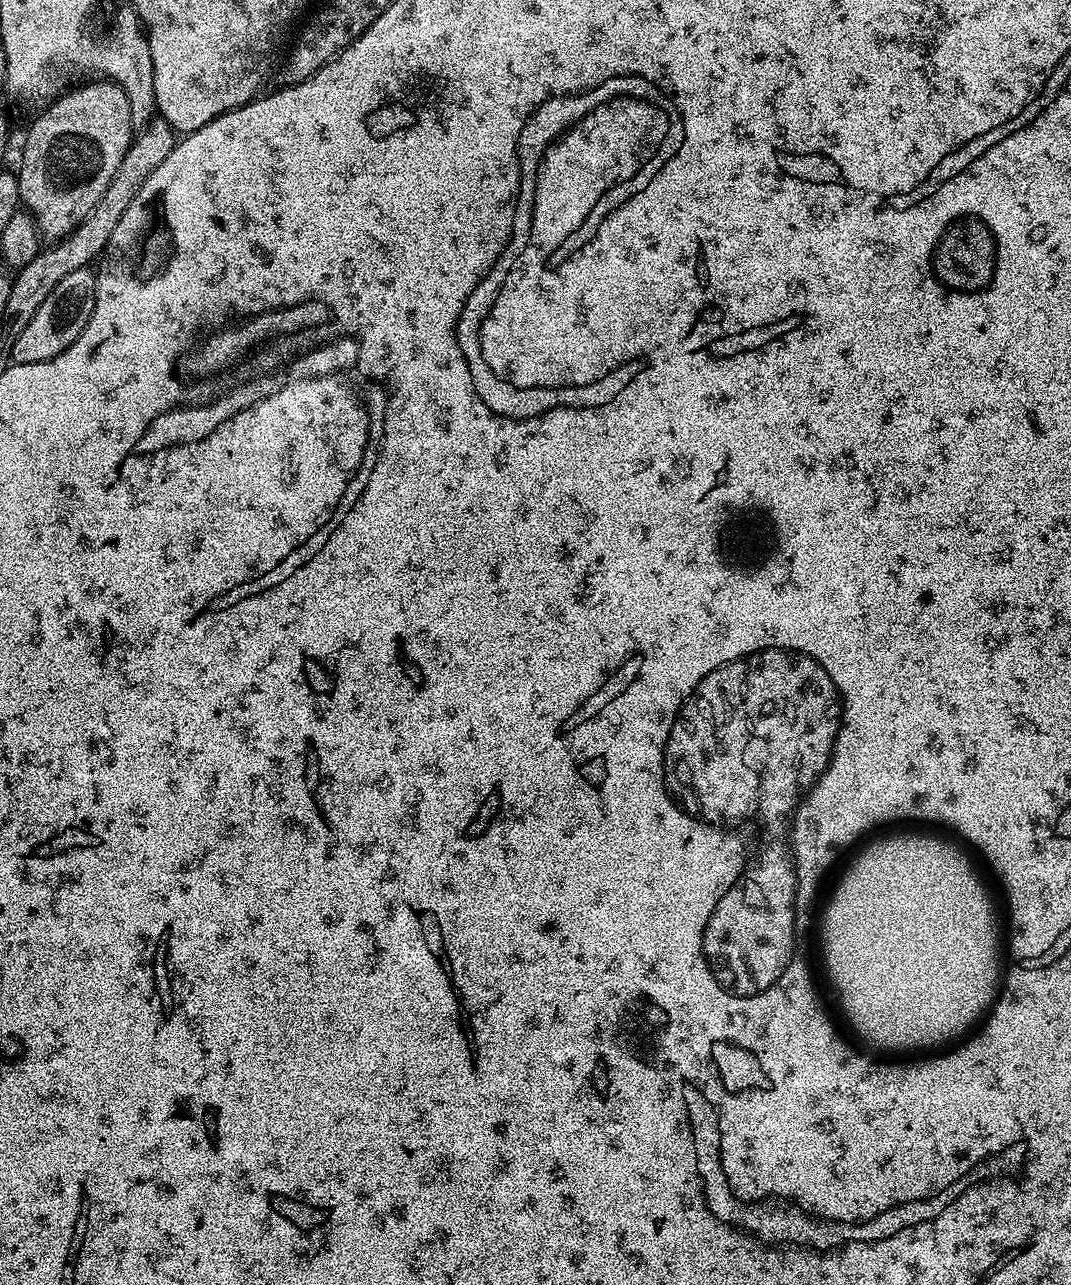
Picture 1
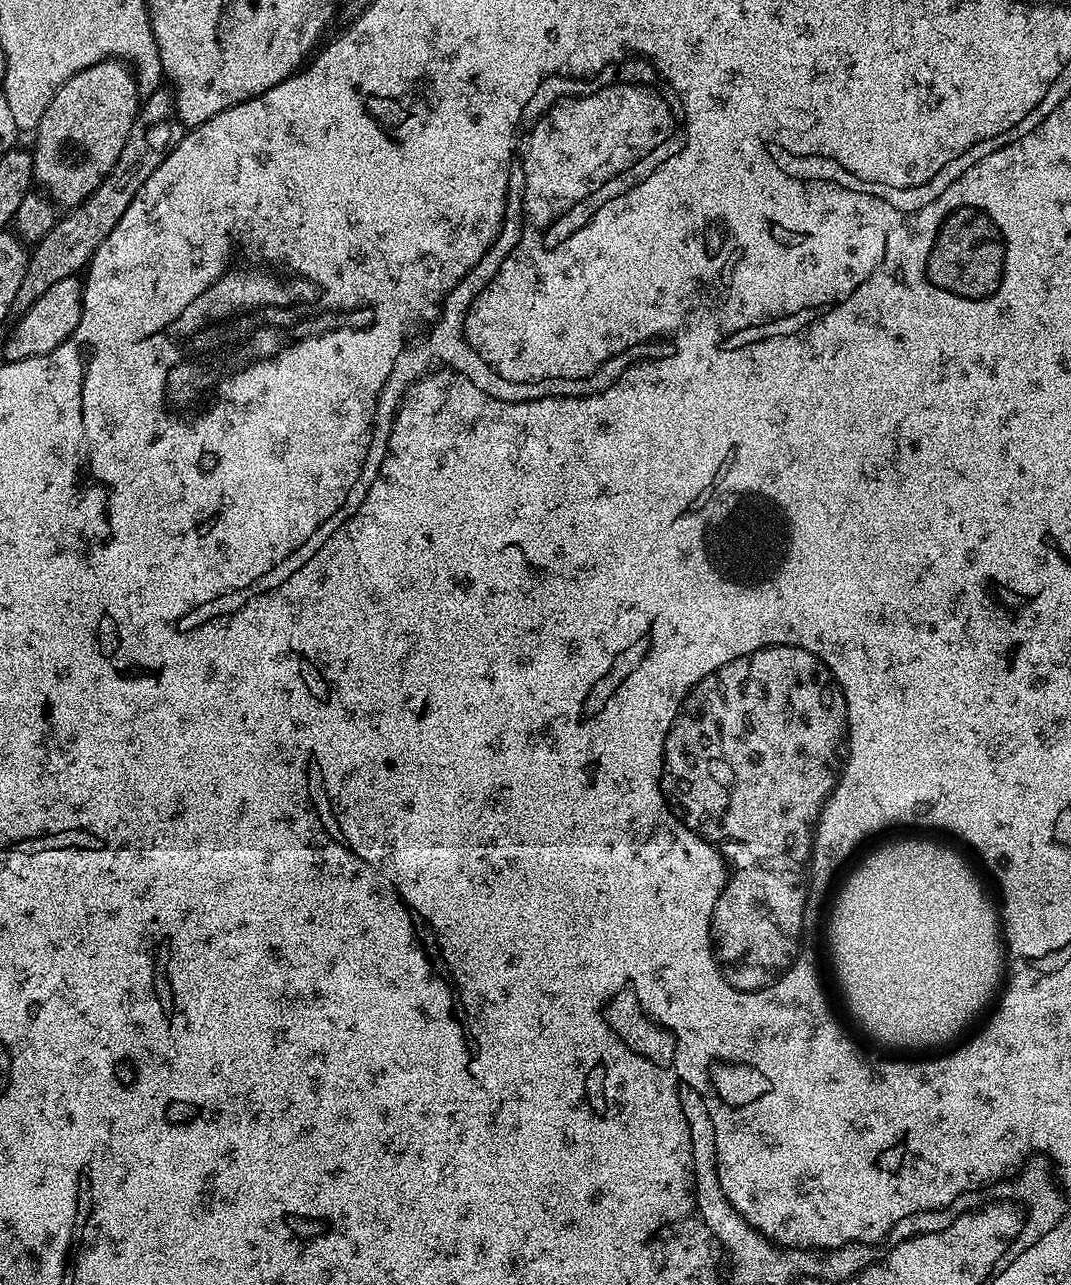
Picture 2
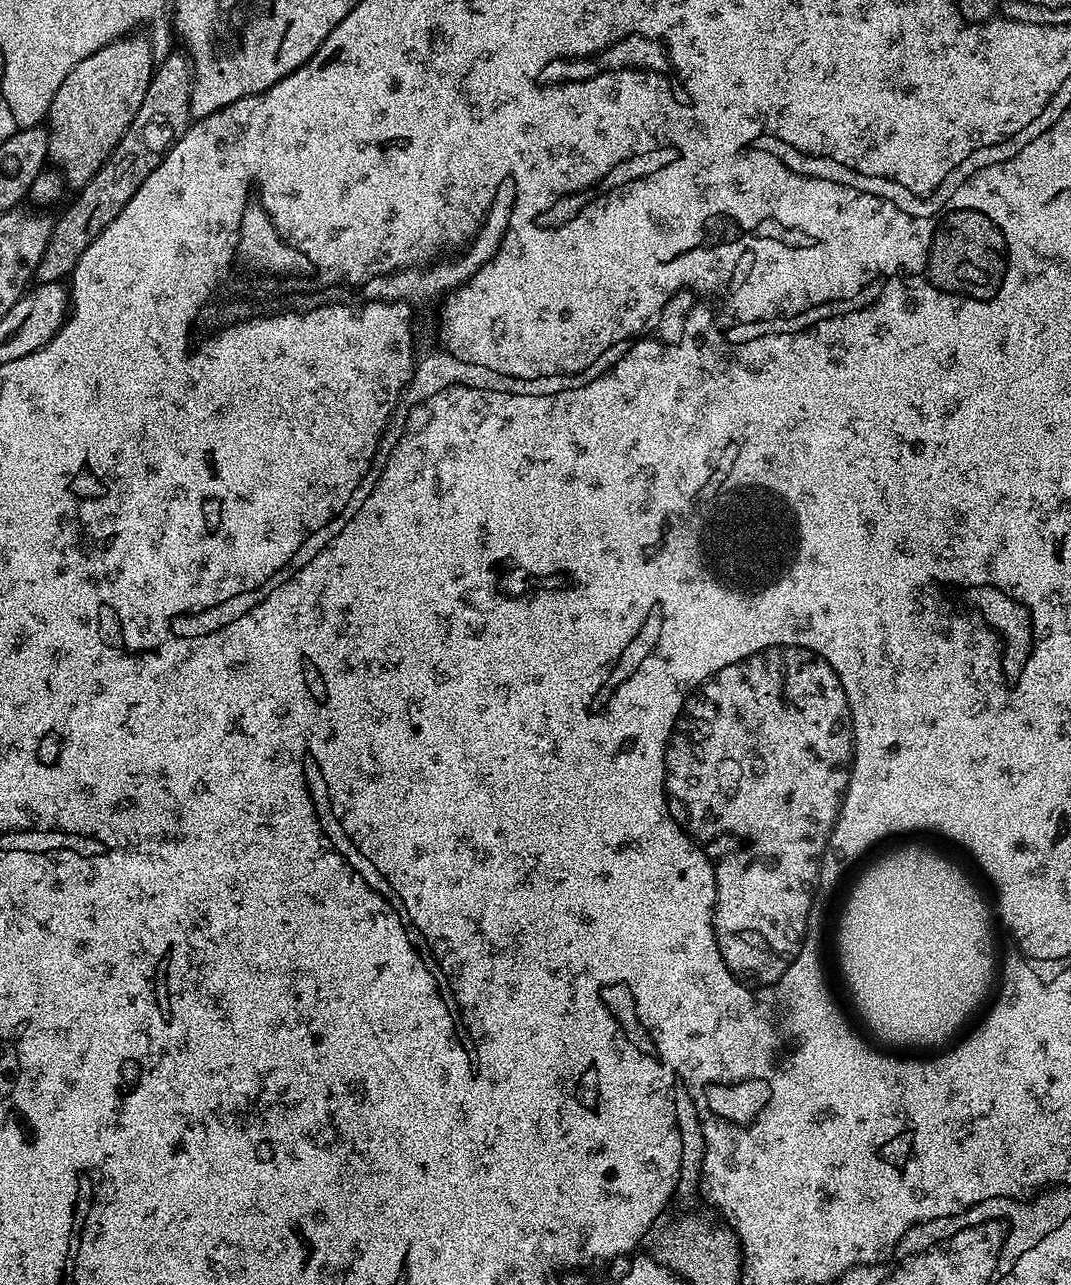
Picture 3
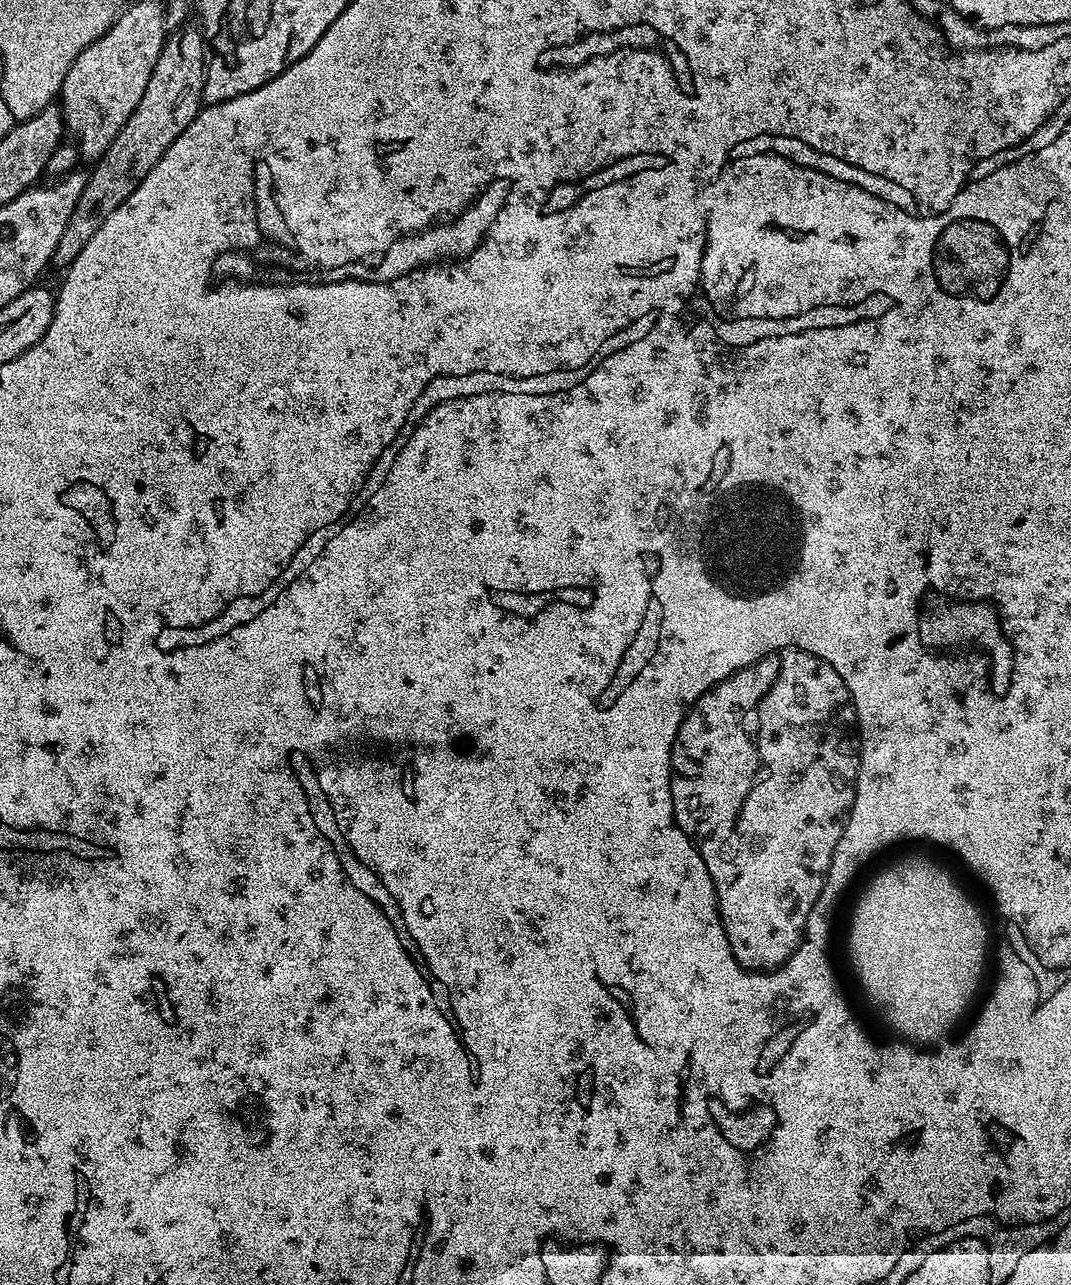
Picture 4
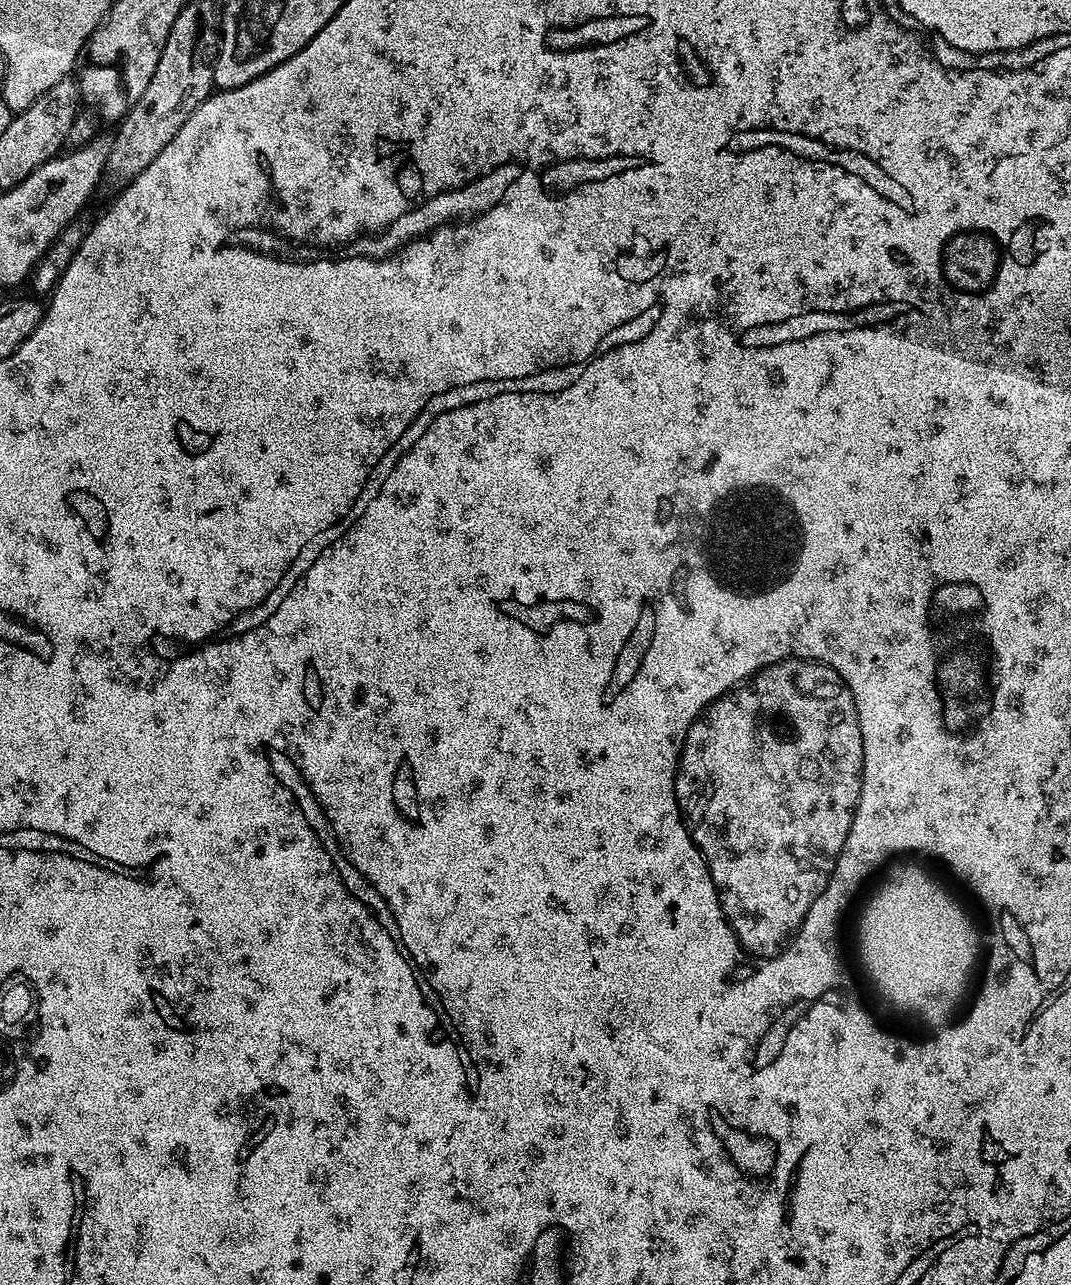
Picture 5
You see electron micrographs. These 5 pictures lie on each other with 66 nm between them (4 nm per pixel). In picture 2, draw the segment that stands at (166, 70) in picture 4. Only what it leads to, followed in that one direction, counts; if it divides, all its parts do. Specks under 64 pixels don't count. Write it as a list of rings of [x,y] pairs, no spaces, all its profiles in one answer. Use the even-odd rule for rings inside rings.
[[[164,86],[157,92],[151,92],[141,103],[140,113],[136,115],[130,138],[126,138],[126,146],[122,146],[118,162],[110,174],[104,176],[98,190],[94,190],[94,194],[90,194],[90,198],[86,198],[76,208],[65,211],[40,239],[39,244],[31,249],[22,286],[18,286],[18,294],[14,294],[13,313],[23,314],[30,306],[34,306],[34,302],[38,302],[38,298],[42,298],[42,294],[46,294],[46,290],[50,290],[50,286],[62,282],[62,278],[76,276],[87,269],[98,246],[102,246],[110,230],[118,226],[122,214],[126,214],[126,206],[134,202],[134,194],[142,190],[146,178],[158,170],[160,163],[175,148],[185,131],[176,113],[175,95]]]

